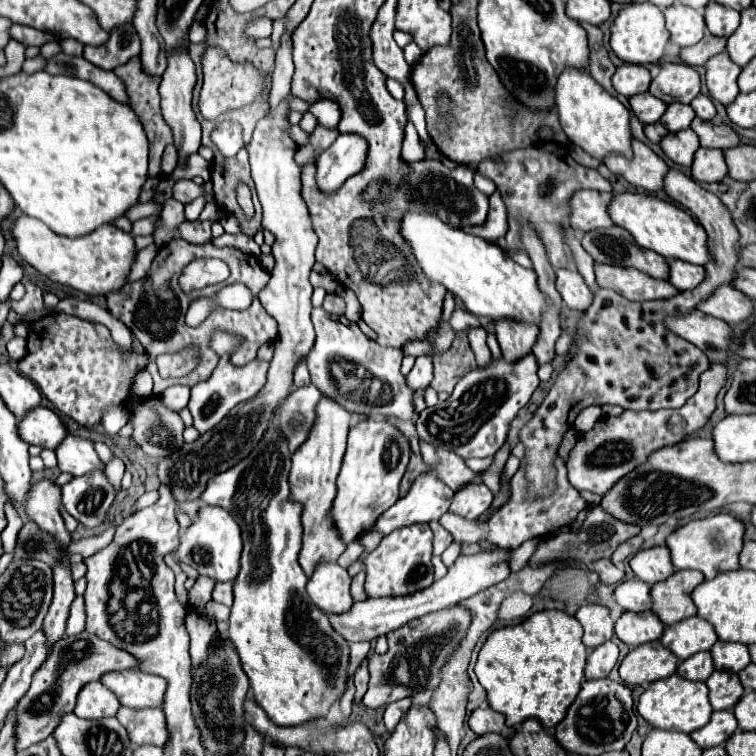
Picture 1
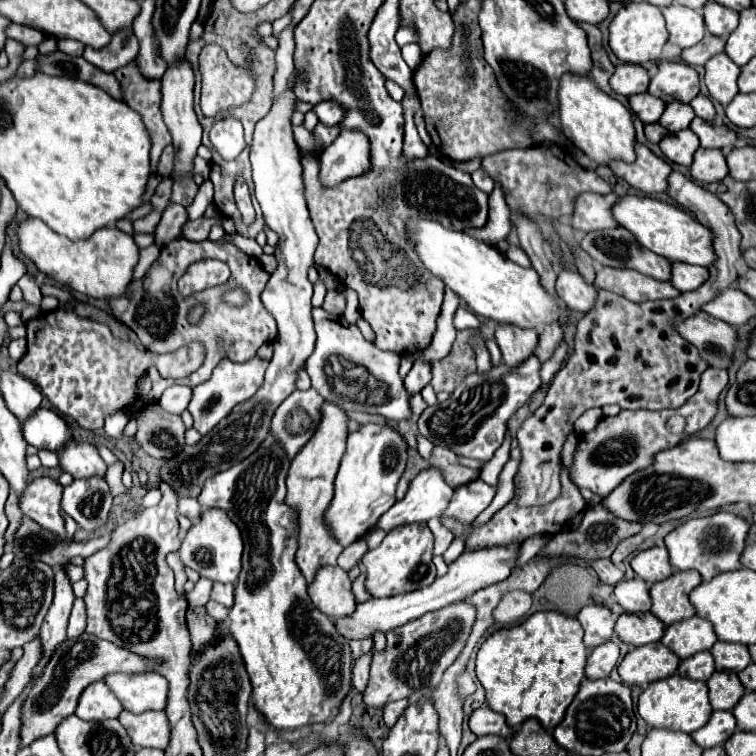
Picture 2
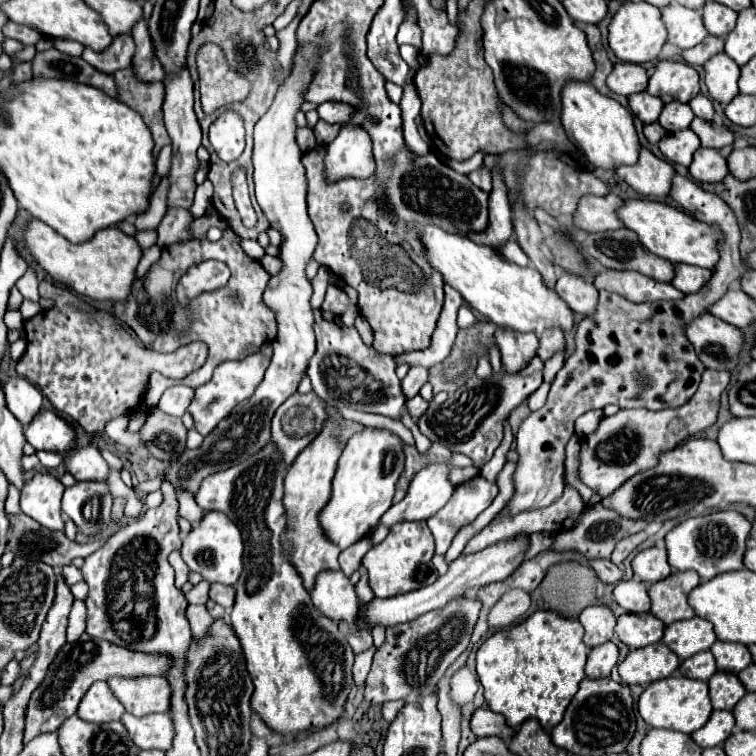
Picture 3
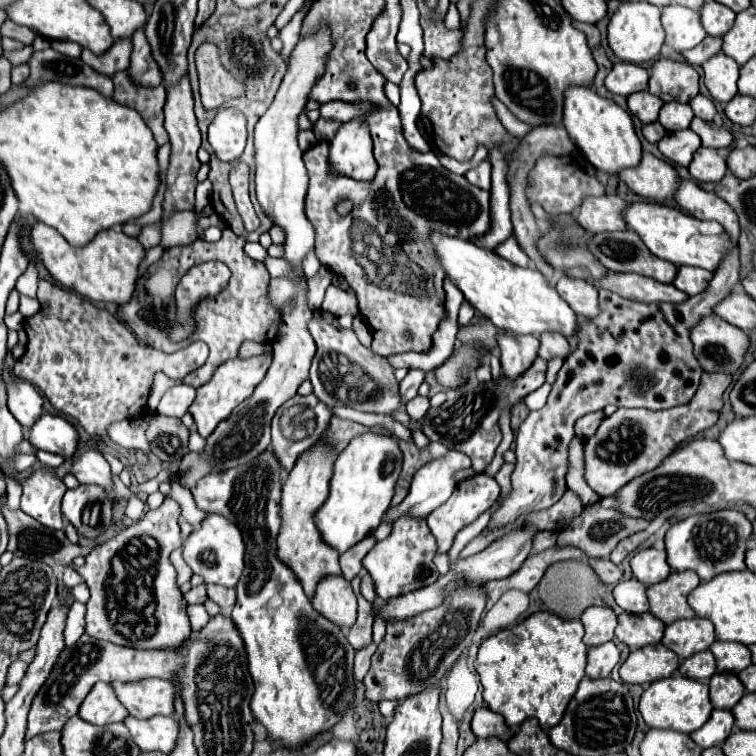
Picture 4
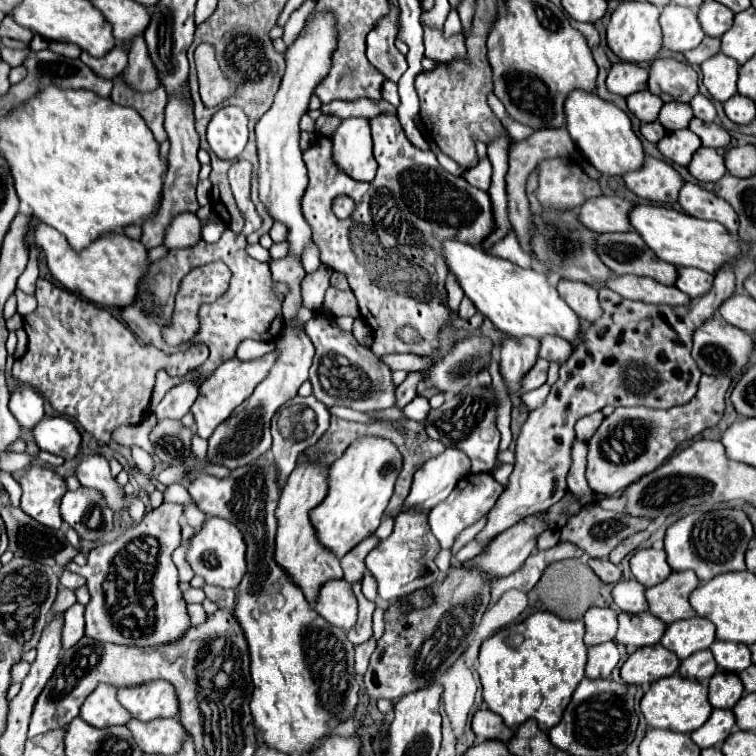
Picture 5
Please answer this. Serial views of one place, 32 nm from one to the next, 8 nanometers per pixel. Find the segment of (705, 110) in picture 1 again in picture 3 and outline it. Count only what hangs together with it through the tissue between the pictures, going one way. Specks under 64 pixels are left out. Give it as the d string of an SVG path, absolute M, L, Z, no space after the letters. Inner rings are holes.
M698 94L698 96L690 102L690 106L692 106L692 110L694 110L694 114L696 114L698 118L702 118L702 120L712 120L712 118L714 118L714 106L712 106L710 98Z

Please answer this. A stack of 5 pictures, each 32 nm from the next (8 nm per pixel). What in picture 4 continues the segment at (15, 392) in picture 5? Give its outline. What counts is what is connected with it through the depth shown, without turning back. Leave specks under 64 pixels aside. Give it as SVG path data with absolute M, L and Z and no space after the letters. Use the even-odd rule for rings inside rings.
M14 378L8 386L8 408L14 414L14 418L24 426L30 428L42 414L42 394L30 384L20 378Z

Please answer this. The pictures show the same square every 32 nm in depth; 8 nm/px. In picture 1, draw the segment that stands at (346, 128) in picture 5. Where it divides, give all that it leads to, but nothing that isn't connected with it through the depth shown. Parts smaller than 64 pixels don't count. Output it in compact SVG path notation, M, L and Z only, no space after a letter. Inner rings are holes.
M340 134L336 142L316 158L316 184L332 194L348 178L364 168L368 144L356 134Z

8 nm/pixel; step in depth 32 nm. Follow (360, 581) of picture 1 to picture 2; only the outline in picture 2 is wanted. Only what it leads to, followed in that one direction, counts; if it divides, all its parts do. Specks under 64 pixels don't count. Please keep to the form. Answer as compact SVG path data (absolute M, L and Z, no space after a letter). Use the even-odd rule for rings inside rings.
M360 574L360 576L352 582L352 594L356 596L358 602L364 602L364 600L370 598L370 594L368 594L366 588L364 588L364 574Z

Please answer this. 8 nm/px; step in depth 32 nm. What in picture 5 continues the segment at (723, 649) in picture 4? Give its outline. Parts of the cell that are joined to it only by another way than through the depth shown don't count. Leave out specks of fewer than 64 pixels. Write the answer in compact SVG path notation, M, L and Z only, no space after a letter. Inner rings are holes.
M716 640L710 646L710 650L712 650L714 658L716 658L716 664L718 664L720 672L740 674L742 670L746 670L752 664L750 662L750 650L744 644L732 644L732 642Z

